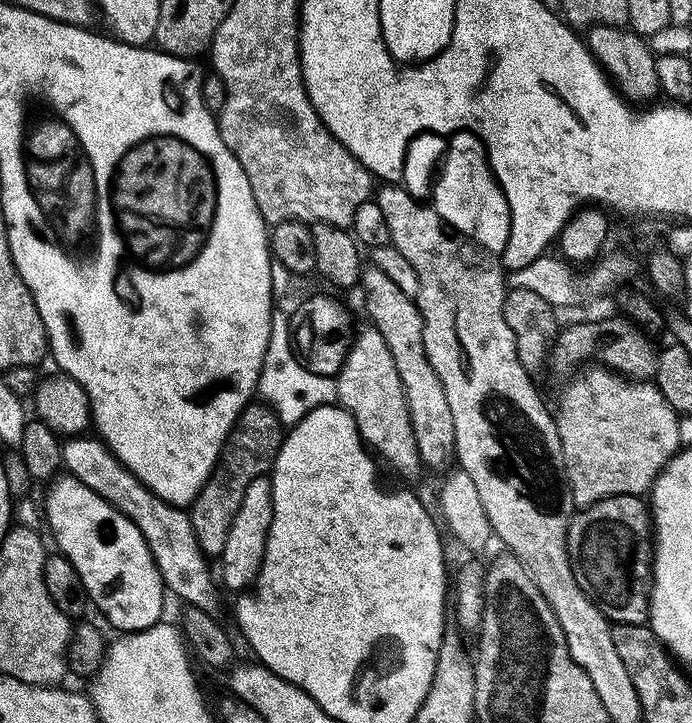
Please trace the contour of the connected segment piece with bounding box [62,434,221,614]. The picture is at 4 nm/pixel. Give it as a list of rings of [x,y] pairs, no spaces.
[[[76,434],[63,441],[63,467],[67,475],[78,478],[78,482],[90,486],[94,494],[110,502],[122,515],[128,516],[130,522],[134,522],[134,526],[138,526],[142,538],[146,538],[146,546],[164,580],[164,587],[171,595],[173,592],[178,599],[188,600],[184,602],[193,608],[201,608],[213,614],[219,613],[221,589],[214,579],[213,569],[212,572],[208,569],[210,560],[200,549],[191,515],[185,509],[175,508],[162,498],[158,498],[158,494],[148,489],[109,450],[103,440],[99,438],[91,440],[90,437],[88,434]]]

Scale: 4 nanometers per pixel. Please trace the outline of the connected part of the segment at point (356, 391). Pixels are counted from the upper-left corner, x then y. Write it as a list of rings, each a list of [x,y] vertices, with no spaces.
[[[365,326],[355,333],[335,381],[336,399],[351,413],[356,424],[363,427],[366,444],[376,447],[402,475],[416,475],[422,461],[408,417],[402,378],[398,378],[394,354],[390,354],[390,346],[386,346],[386,338],[382,338],[378,329]]]

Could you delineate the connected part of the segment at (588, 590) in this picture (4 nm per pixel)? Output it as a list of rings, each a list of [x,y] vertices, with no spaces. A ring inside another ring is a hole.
[[[611,496],[577,511],[568,521],[568,553],[574,578],[584,593],[599,603],[600,613],[612,624],[648,624],[654,540],[648,535],[652,522],[649,505],[644,502],[639,496]],[[628,524],[640,524],[648,535],[641,538],[640,548],[632,545]]]

